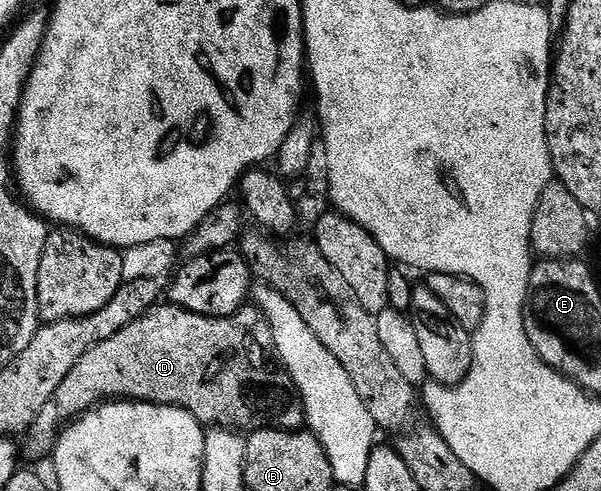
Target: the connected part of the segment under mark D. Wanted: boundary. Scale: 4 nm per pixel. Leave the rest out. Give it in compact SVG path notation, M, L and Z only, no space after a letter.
M162 306L151 307L139 319L124 325L120 333L112 333L108 341L100 341L100 345L88 349L88 353L84 353L84 357L80 357L76 365L72 365L72 373L68 373L68 377L64 377L64 381L56 385L56 391L52 393L50 400L40 408L38 415L26 428L26 440L20 443L20 455L23 460L42 459L45 455L47 458L53 452L54 444L58 442L59 434L67 424L79 415L85 415L87 411L111 401L178 407L181 411L192 413L192 417L207 428L229 429L235 433L249 433L259 429L296 431L303 426L304 416L299 400L288 386L287 380L280 374L279 368L272 362L264 339L262 344L262 339L258 336L258 330L261 327L263 330L264 323L253 306L243 306L242 310L227 319L197 315L185 311L183 307Z

